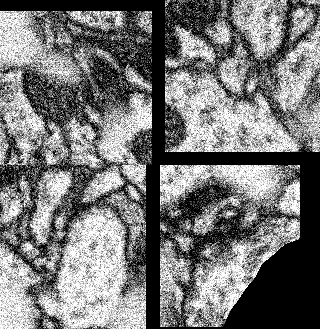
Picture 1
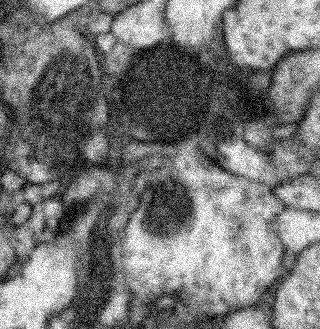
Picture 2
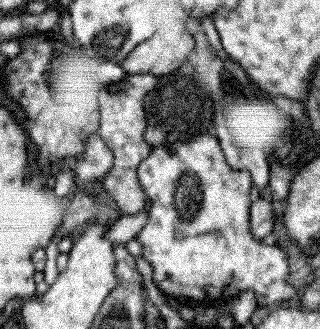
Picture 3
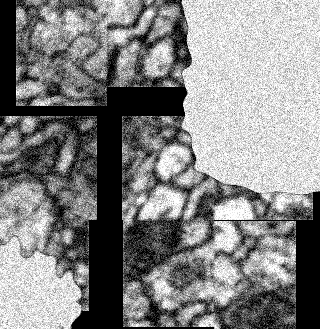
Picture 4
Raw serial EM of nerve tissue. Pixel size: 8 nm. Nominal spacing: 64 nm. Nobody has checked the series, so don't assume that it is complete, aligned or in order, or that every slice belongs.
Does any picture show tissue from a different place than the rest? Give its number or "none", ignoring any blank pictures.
4

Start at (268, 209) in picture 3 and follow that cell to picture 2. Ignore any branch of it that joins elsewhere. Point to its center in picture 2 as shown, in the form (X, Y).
(290, 160)

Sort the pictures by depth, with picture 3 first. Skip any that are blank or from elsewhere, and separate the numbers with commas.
3, 1, 2

